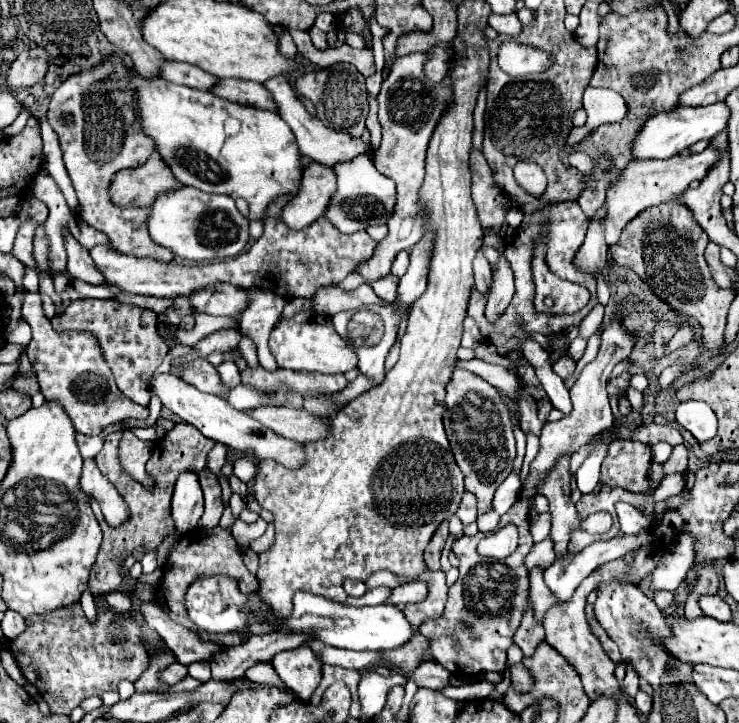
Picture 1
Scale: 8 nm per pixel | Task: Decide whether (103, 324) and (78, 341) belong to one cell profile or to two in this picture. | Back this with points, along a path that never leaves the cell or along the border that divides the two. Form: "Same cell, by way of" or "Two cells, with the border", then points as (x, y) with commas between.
Two cells, with the border (51, 319), (52, 326), (56, 330), (89, 331), (97, 338), (106, 364), (108, 364), (109, 369), (112, 369), (113, 377), (120, 392), (132, 401)

